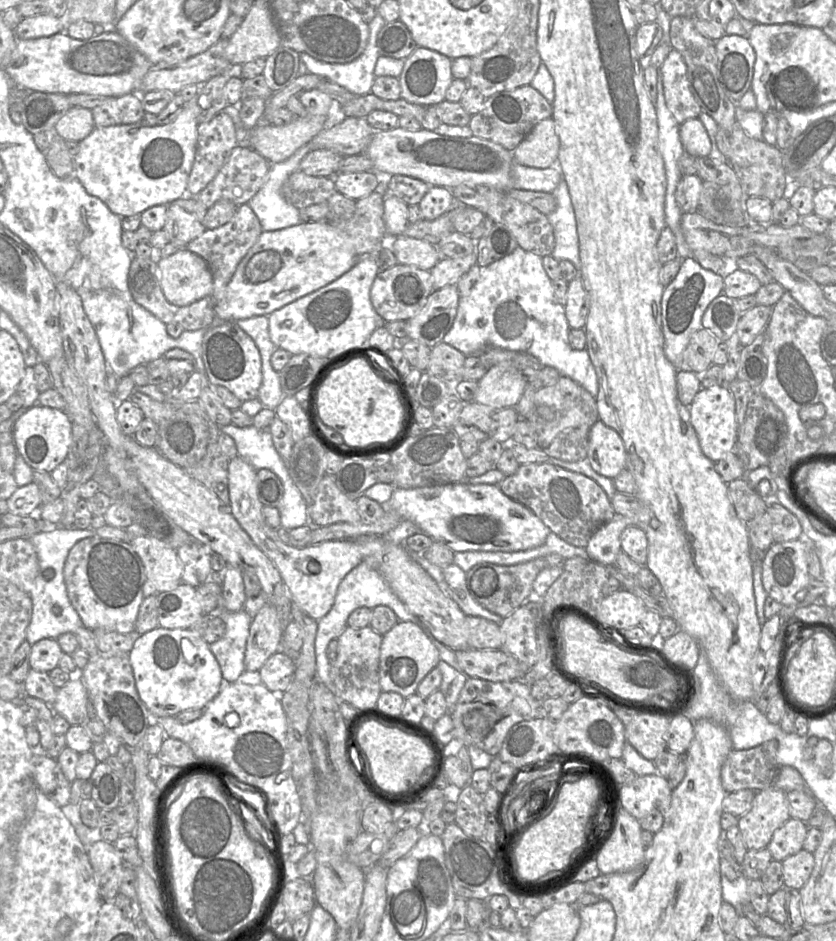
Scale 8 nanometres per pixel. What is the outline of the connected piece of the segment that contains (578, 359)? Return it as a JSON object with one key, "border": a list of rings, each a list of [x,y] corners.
{"border":[[[518,246],[511,254],[481,267],[480,276],[469,295],[460,297],[452,327],[442,342],[466,357],[478,355],[489,347],[530,354],[543,366],[553,367],[561,376],[571,378],[596,399],[596,371],[587,349],[574,350],[569,344],[571,328],[565,307],[554,295],[542,258]]]}

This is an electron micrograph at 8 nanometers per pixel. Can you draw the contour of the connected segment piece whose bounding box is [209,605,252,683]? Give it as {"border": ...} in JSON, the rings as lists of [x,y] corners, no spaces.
{"border":[[[222,605],[209,613],[218,616],[226,624],[225,635],[211,643],[209,648],[217,659],[222,677],[234,683],[244,672],[244,658],[252,617],[244,610],[231,612]]]}

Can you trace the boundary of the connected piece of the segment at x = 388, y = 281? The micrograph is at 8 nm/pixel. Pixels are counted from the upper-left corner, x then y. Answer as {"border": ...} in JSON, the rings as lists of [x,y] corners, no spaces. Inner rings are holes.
{"border":[[[398,263],[378,273],[370,289],[370,299],[382,322],[408,321],[422,309],[433,291],[430,271]]]}

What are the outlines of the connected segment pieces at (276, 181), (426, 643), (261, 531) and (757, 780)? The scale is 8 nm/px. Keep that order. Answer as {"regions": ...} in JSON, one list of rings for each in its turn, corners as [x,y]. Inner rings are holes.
{"regions":[[[[309,142],[288,159],[270,165],[266,182],[247,203],[257,216],[262,231],[281,230],[301,223],[299,209],[284,199],[281,189],[288,177],[298,170],[302,159],[316,149]]],[[[398,622],[382,636],[379,660],[379,683],[382,692],[396,692],[404,699],[416,694],[424,677],[440,661],[440,653],[417,624]]],[[[239,456],[229,461],[229,510],[254,544],[273,562],[290,595],[291,601],[315,620],[323,618],[332,608],[338,586],[344,577],[364,559],[363,547],[354,540],[325,541],[304,548],[284,544],[276,529],[264,520],[256,493],[256,470]]],[[[770,740],[746,750],[732,750],[721,768],[721,782],[726,793],[750,789],[754,792],[774,785],[780,767],[776,761],[778,741]]]]}

